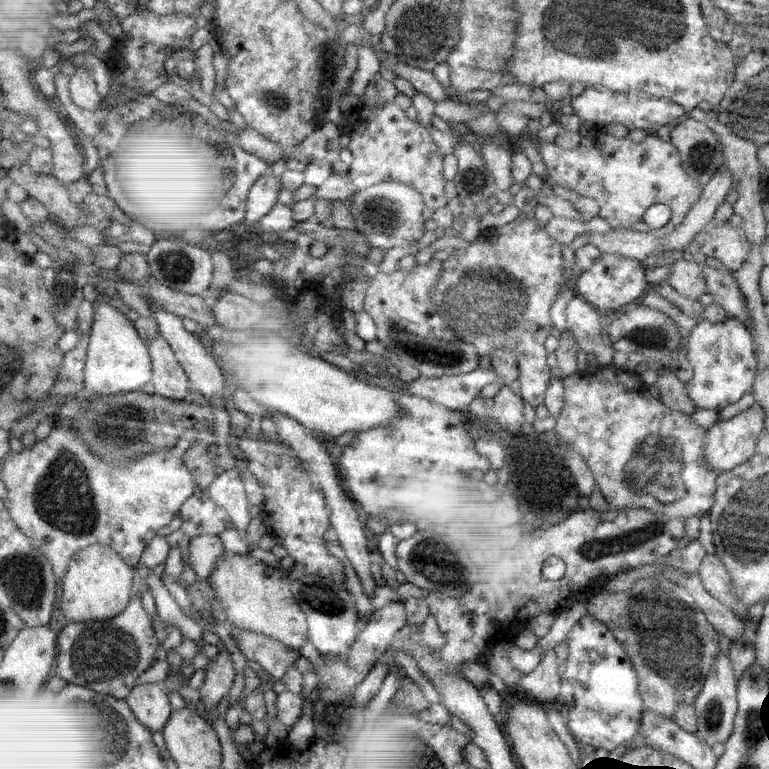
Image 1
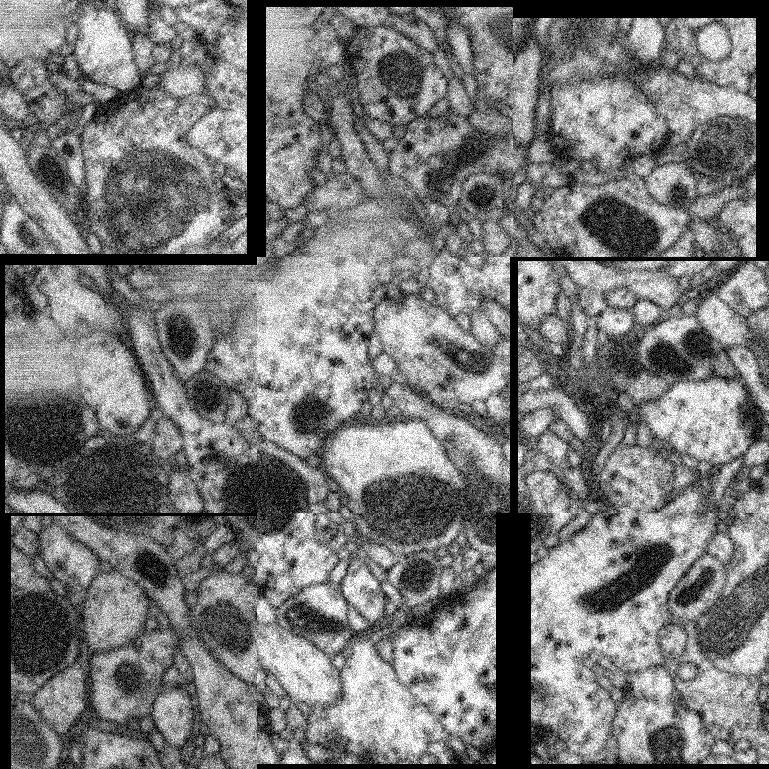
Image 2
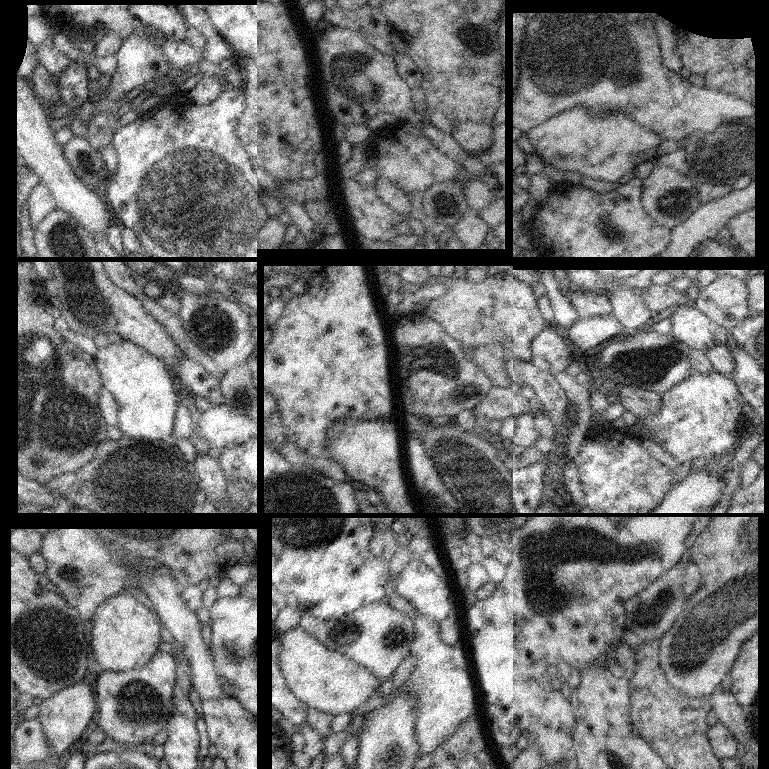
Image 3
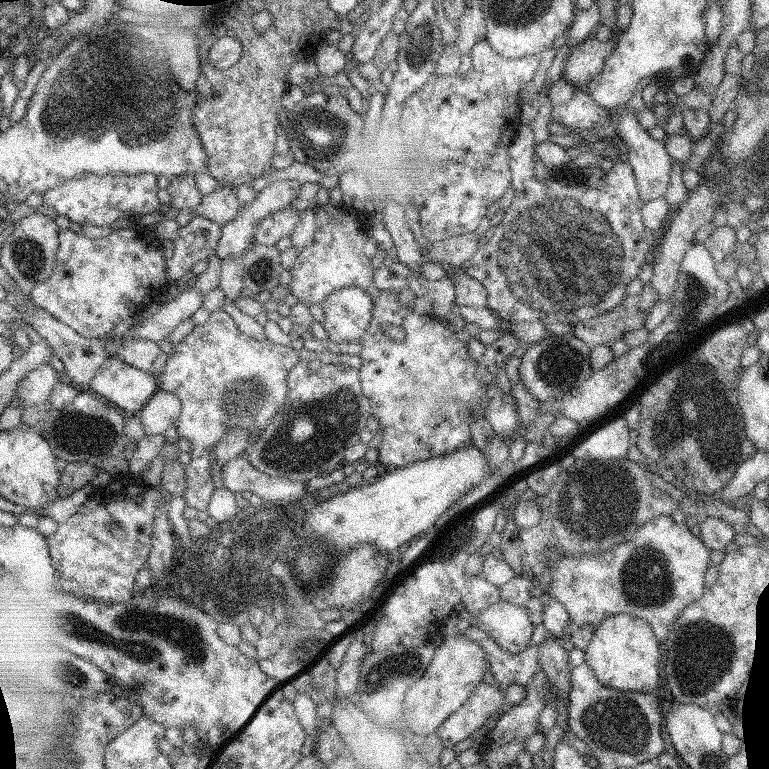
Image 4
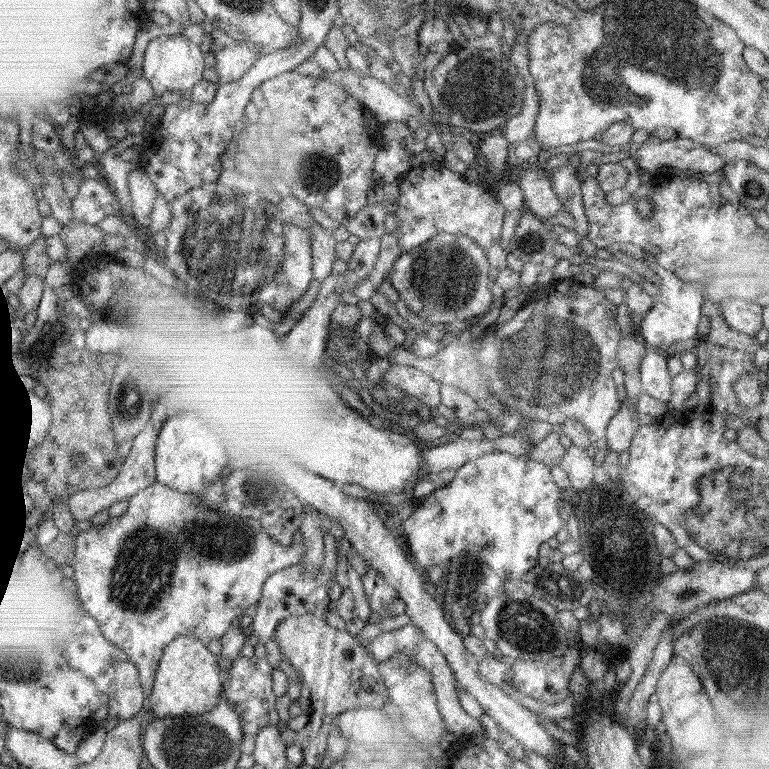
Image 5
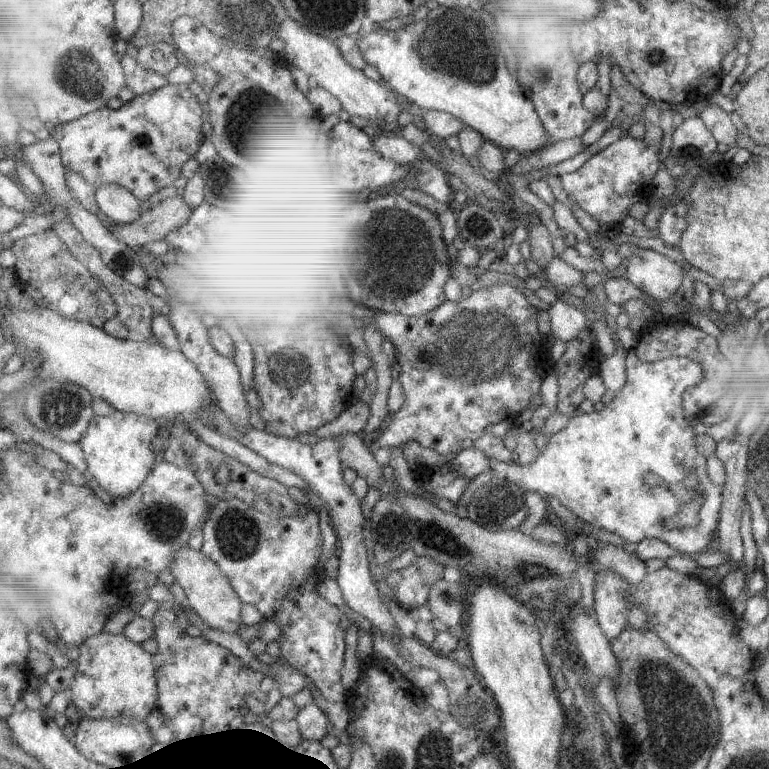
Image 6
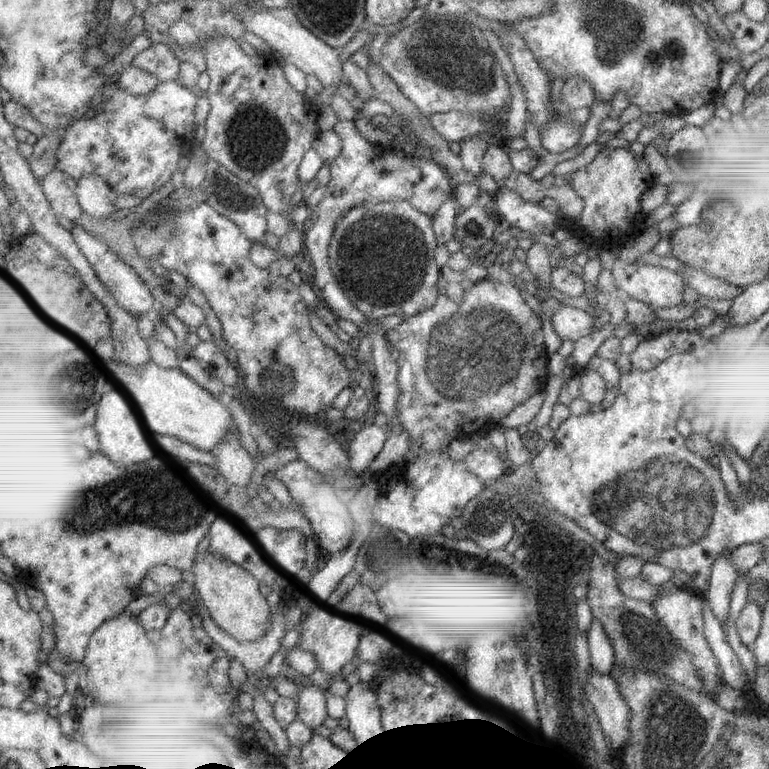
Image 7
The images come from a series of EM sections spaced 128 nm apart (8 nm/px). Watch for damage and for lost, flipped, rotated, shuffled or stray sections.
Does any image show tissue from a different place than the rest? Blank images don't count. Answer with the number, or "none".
none

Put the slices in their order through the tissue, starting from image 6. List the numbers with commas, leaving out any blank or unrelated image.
6, 7, 5, 1, 4, 3, 2

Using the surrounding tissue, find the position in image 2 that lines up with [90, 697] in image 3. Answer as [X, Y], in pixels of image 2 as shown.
[82, 689]

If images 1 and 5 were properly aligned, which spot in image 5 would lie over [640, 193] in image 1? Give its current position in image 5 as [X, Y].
[695, 238]

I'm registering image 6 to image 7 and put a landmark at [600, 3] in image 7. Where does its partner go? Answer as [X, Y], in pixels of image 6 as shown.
[601, 1]

